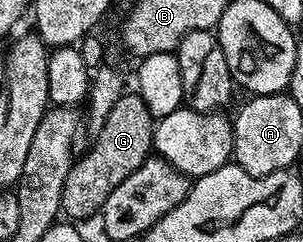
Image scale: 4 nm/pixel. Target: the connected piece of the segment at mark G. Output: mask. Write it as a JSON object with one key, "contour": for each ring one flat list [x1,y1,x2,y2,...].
{"contour":[[125,92,117,100,103,128,92,141,91,150,72,166,64,179,61,210,66,219,73,222,96,217,111,196,112,190,150,157,153,150,155,117,136,92]]}

